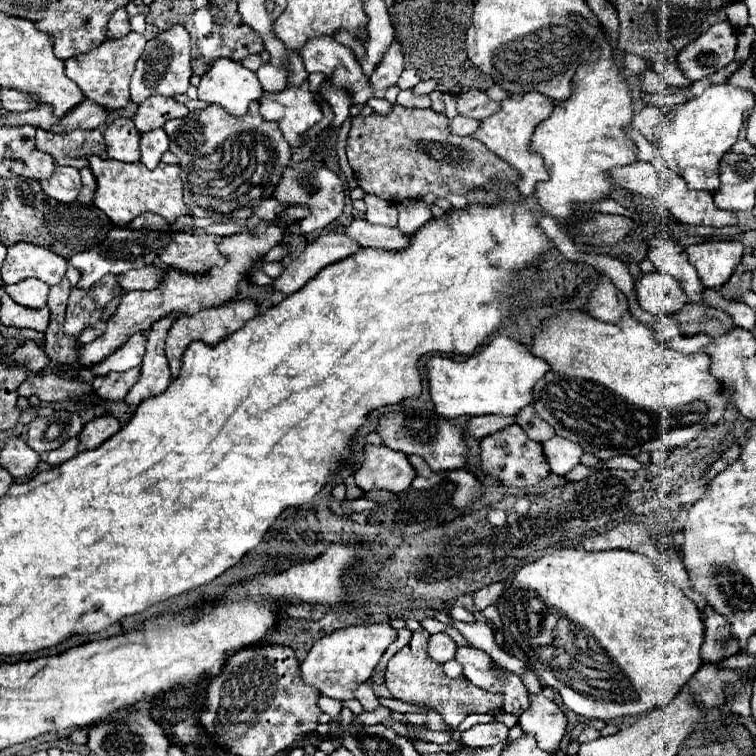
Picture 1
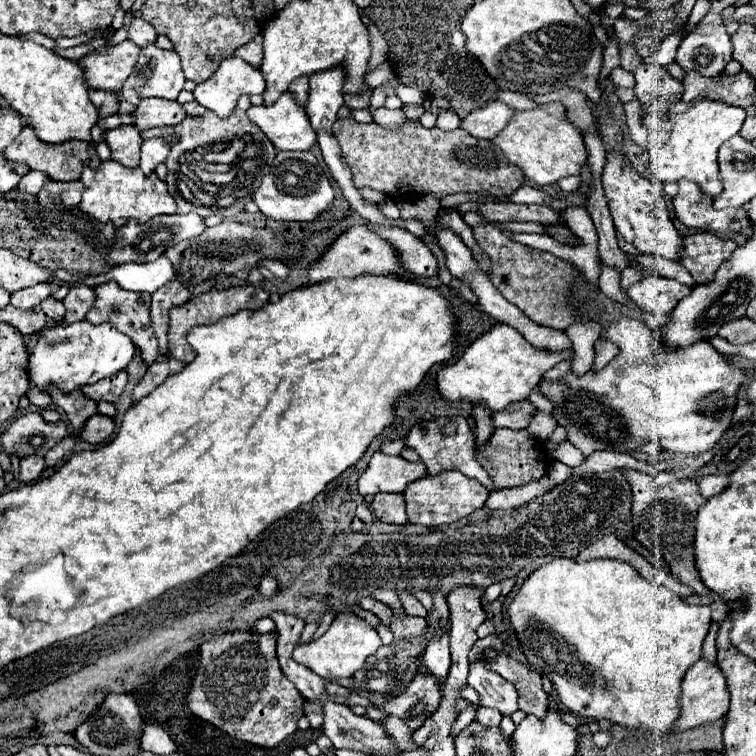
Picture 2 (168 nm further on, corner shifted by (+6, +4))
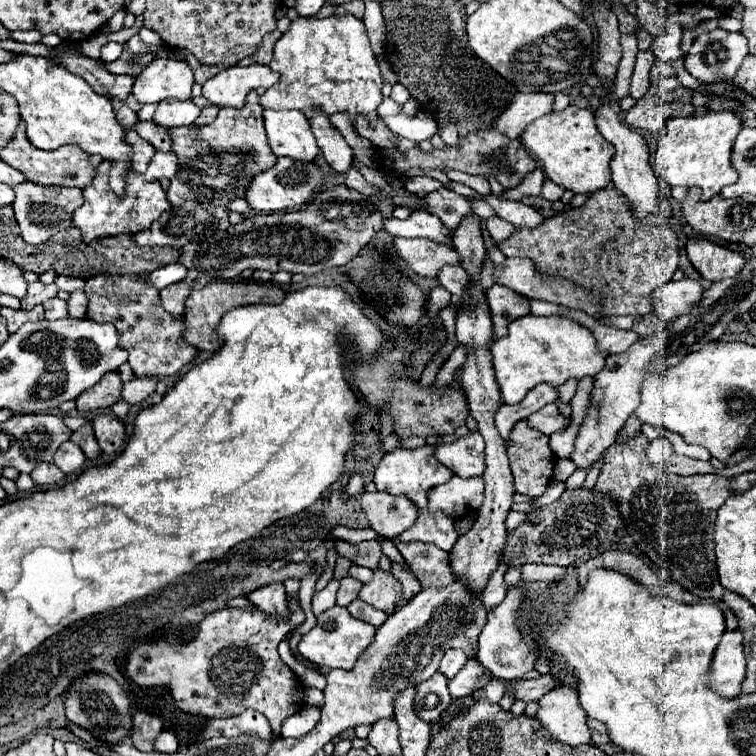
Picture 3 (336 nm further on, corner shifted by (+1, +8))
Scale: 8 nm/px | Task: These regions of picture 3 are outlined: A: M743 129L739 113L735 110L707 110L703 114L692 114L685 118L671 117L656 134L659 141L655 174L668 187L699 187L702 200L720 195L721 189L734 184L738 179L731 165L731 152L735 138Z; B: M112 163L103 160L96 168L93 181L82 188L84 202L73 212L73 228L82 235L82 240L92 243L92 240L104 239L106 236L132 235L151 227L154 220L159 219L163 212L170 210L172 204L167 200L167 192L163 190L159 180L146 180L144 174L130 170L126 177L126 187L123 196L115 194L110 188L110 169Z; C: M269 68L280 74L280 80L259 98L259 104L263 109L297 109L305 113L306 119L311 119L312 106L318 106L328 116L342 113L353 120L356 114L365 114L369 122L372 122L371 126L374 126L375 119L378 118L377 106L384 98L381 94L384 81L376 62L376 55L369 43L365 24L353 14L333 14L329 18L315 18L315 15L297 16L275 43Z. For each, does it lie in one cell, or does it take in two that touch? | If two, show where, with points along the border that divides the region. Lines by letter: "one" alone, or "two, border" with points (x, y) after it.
A: one
B: one
C: one

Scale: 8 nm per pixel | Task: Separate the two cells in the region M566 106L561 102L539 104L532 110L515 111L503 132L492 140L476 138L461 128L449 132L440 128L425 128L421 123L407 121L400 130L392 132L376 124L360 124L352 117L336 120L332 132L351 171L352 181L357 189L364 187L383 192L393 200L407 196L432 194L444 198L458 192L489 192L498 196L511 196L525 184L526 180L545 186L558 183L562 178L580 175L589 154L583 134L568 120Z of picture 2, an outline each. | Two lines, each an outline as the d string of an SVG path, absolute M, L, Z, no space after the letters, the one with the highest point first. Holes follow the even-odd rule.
M561 102L540 103L532 110L515 111L503 132L491 141L511 164L522 169L526 180L539 186L558 183L562 178L580 175L589 157L583 134L568 119L566 106Z
M348 117L337 119L332 126L332 132L350 168L354 186L357 189L367 187L383 192L391 196L393 200L421 194L432 194L436 198L444 198L458 192L489 192L507 197L514 194L526 182L522 169L516 164L511 164L496 144L491 140L476 138L461 128L446 132L437 127L428 129L421 123L407 121L400 130L392 132L376 124L376 121L360 124L352 117Z

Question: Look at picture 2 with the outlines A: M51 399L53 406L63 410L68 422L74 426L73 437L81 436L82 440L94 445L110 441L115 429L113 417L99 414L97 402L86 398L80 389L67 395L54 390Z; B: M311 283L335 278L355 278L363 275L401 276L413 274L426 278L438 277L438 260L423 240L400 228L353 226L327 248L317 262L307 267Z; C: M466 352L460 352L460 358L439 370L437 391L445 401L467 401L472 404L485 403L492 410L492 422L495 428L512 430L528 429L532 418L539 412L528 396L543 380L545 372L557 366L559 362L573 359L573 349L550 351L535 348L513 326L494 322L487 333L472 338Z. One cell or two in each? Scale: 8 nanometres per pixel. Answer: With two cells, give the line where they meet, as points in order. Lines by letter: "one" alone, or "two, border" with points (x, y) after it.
A: two, border (97, 413), (94, 413), (86, 421), (81, 429), (81, 435)
B: two, border (373, 226), (395, 249), (401, 266), (406, 273)
C: two, border (527, 400), (512, 401), (493, 413)

